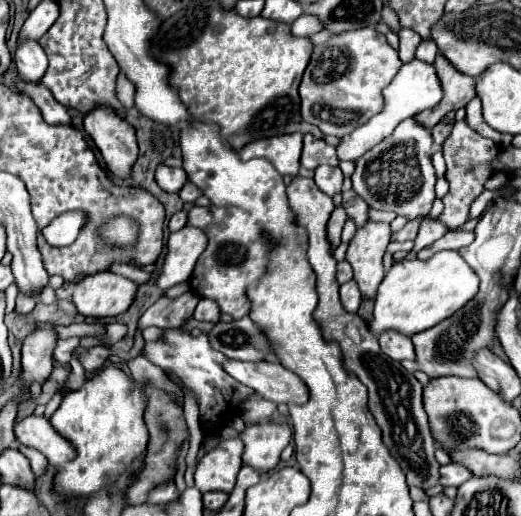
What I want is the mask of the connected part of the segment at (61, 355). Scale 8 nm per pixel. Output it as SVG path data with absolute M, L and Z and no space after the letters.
M69 338L69 340L59 340L57 348L55 348L55 364L67 364L71 360L73 350L79 346L77 338Z

